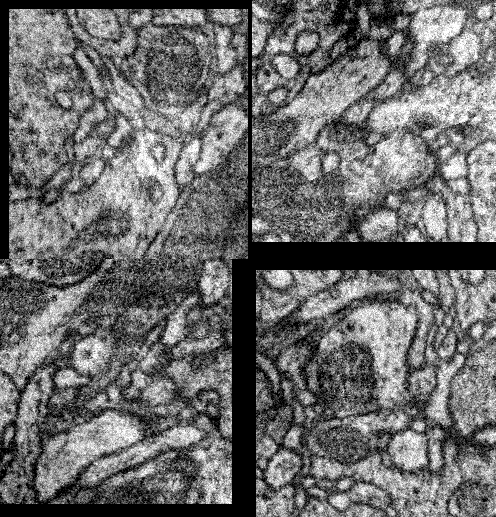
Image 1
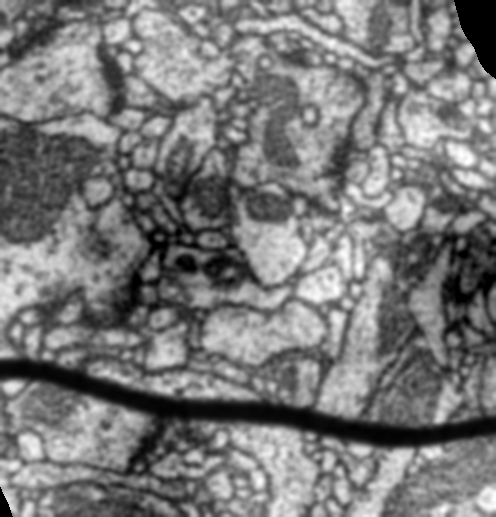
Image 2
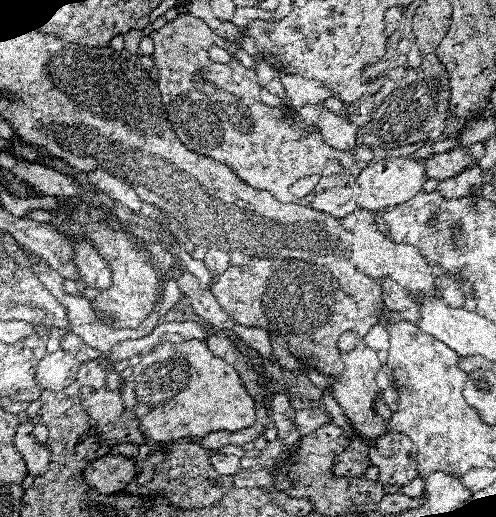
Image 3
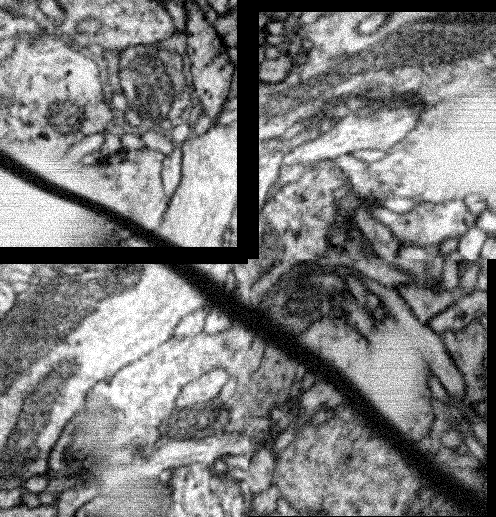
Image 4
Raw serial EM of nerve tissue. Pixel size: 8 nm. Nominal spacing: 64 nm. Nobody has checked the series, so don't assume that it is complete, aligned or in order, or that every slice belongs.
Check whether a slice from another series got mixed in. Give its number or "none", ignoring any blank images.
2

